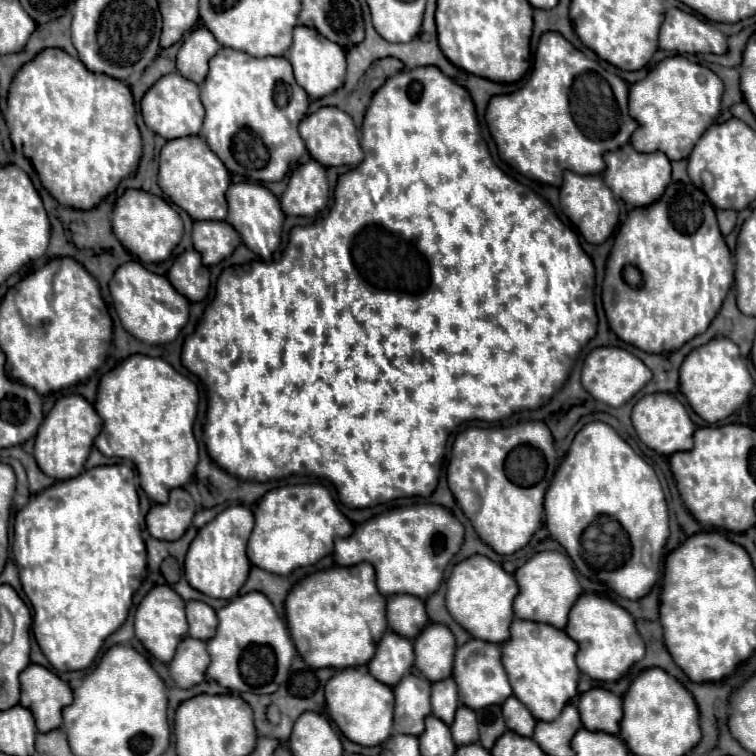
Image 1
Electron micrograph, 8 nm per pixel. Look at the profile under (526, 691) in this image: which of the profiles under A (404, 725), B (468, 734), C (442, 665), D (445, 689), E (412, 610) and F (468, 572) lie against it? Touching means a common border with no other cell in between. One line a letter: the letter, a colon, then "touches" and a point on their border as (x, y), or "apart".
A: apart
B: apart
C: apart
D: apart
E: apart
F: touches (509, 632)

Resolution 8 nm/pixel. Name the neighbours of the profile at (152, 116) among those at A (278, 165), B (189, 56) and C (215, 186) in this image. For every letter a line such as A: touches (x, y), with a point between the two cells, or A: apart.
A: touches (203, 108)
B: touches (187, 78)
C: touches (183, 136)

